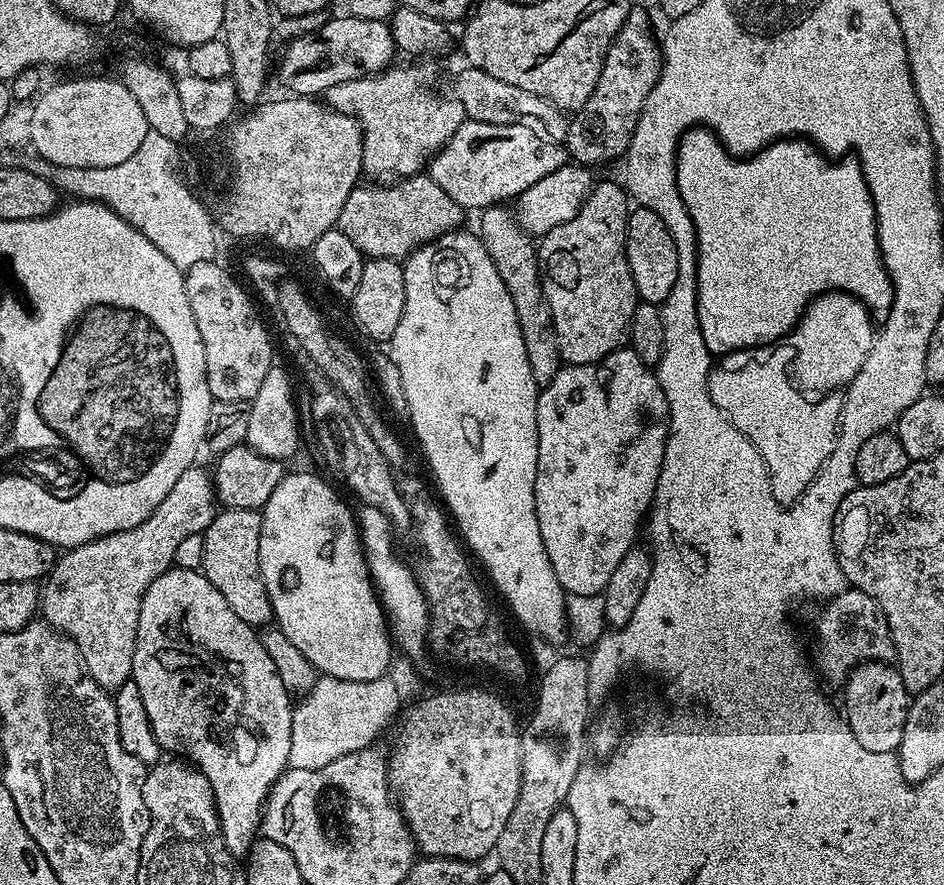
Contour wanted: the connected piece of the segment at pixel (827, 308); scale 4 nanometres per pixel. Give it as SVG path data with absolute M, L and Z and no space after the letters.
M842 290L842 296L836 292L836 296L830 298L824 294L824 300L810 310L794 336L794 346L800 354L798 360L782 360L784 380L796 388L804 388L806 394L816 392L824 398L840 396L840 404L847 410L852 387L860 379L868 359L872 359L872 352L876 352L880 336L888 332L888 320L892 318L878 318L874 304L868 304L862 296L850 290Z

